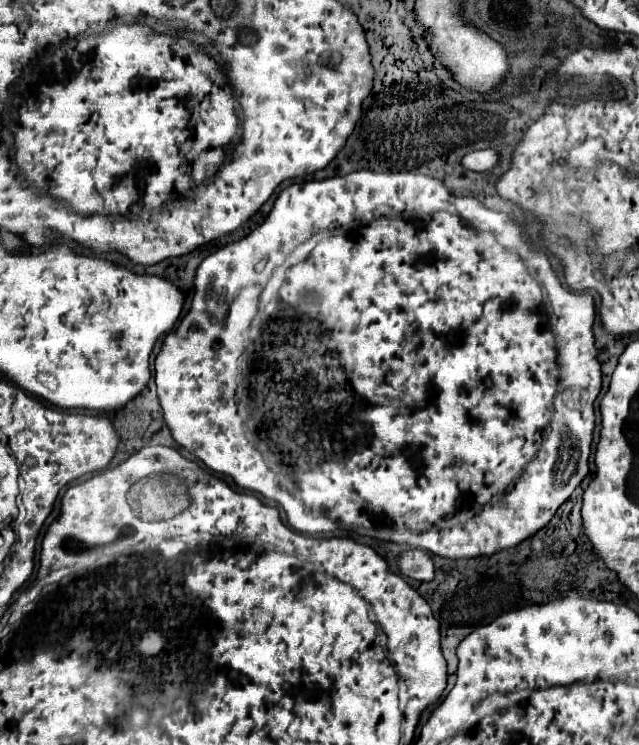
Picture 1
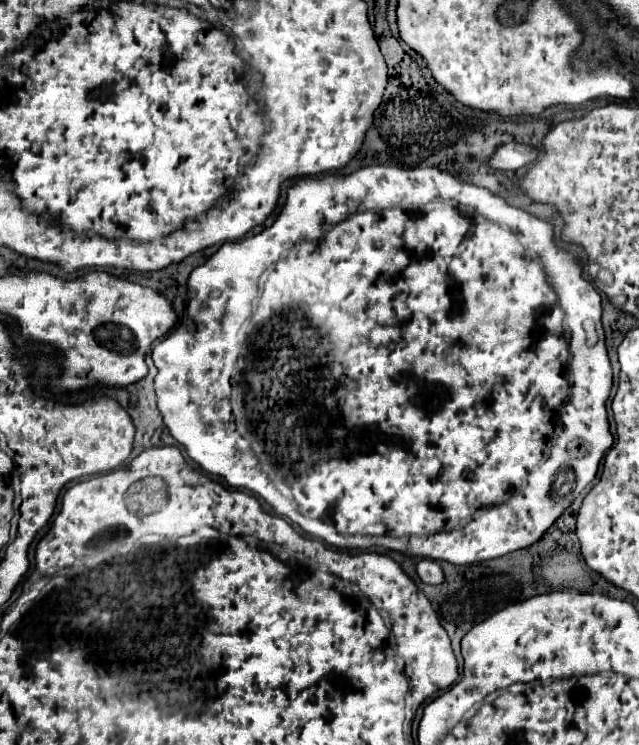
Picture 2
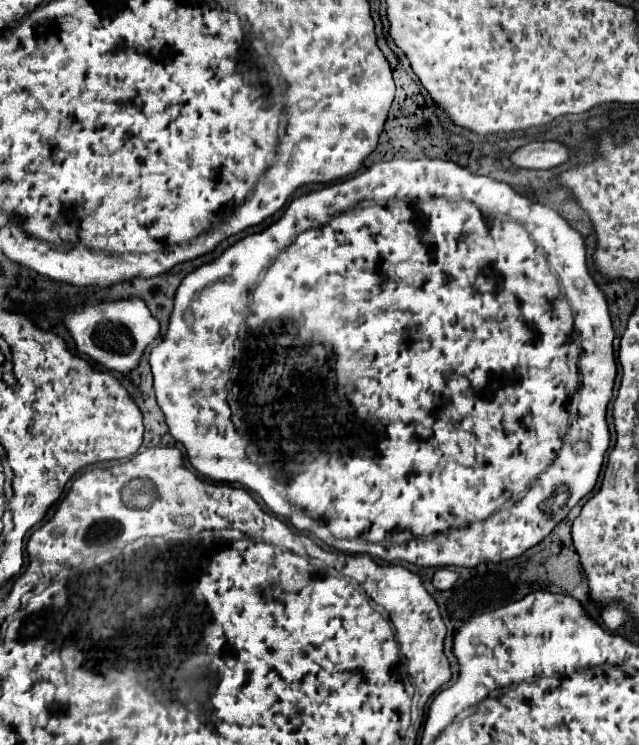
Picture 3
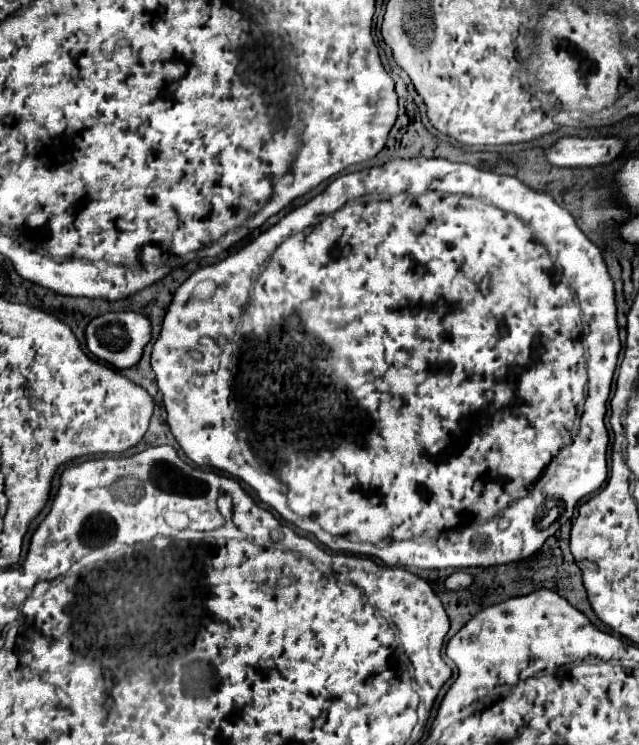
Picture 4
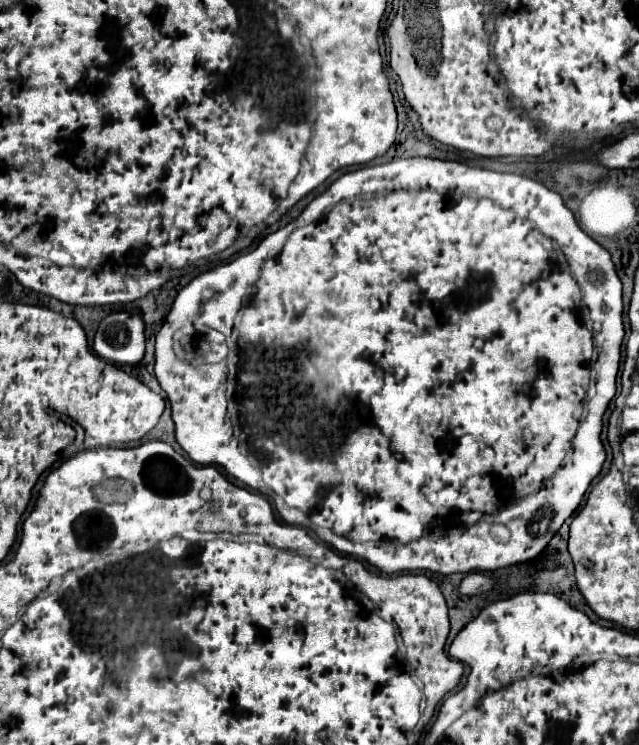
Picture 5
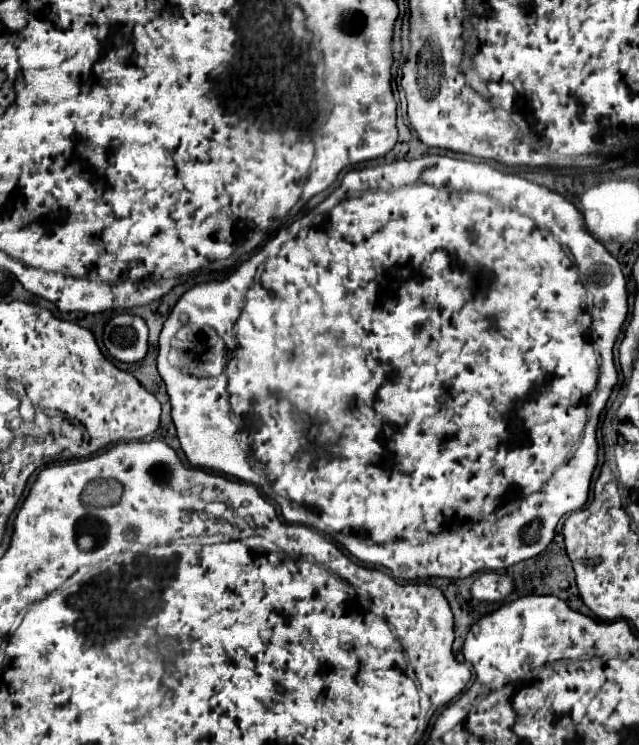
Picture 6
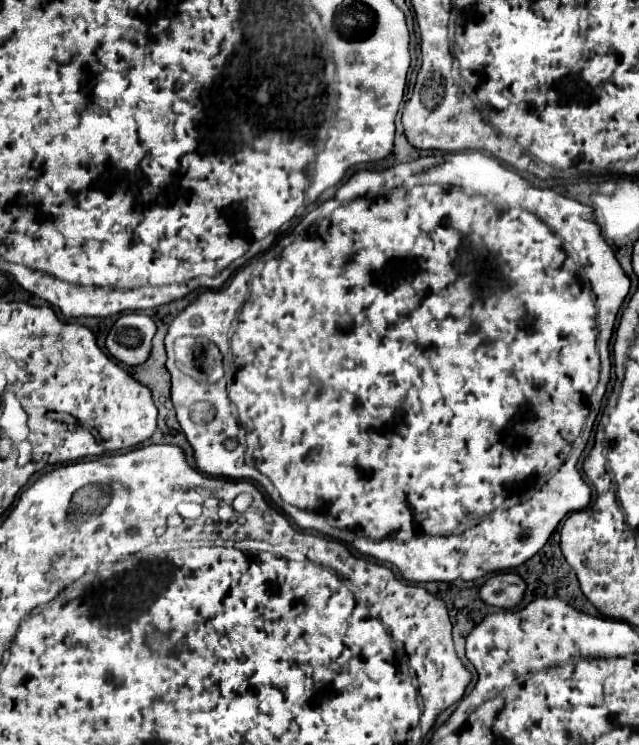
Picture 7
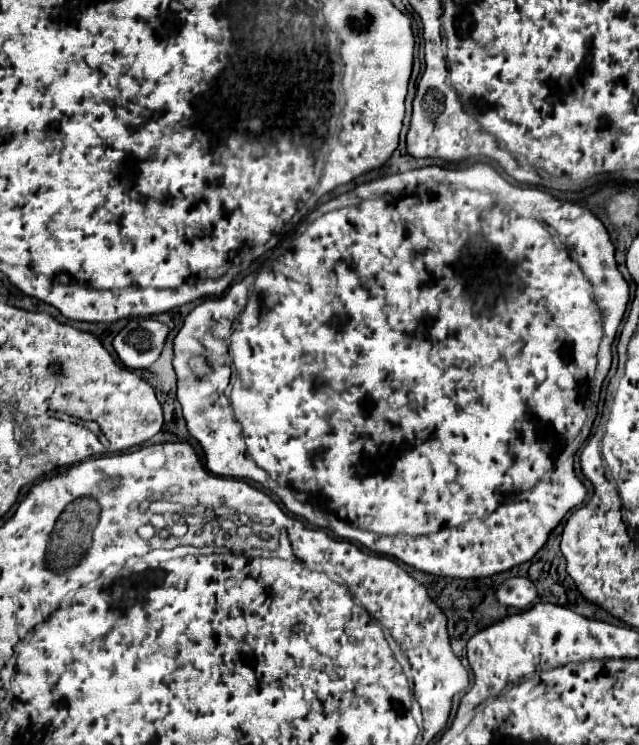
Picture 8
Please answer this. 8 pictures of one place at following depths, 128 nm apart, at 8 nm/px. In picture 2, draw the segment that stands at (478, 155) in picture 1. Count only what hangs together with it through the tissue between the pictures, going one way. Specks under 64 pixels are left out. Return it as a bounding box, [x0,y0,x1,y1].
[486,144,536,170]

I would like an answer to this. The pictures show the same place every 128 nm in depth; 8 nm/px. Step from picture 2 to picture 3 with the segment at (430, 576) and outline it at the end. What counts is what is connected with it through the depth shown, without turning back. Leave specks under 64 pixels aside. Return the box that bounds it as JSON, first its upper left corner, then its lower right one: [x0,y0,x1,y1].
[432,568,458,590]

